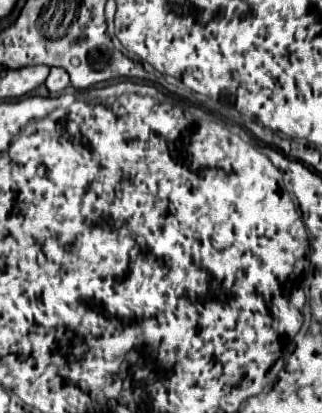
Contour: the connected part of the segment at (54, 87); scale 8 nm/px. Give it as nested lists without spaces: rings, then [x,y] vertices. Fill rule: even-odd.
[[[55,67],[55,69],[49,71],[49,77],[45,79],[45,87],[49,89],[51,95],[61,93],[67,85],[69,85],[69,75],[67,75],[67,71],[63,71],[63,69],[59,69],[59,67]]]

